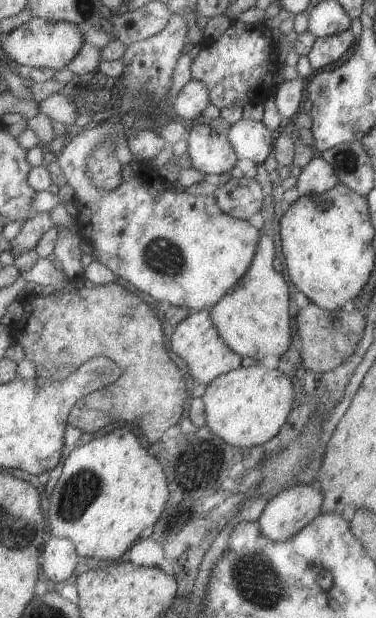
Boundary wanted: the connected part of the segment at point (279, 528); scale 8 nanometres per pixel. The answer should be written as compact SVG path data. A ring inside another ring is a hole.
M297 484L275 495L257 520L263 534L285 541L323 514L326 495L319 484Z

